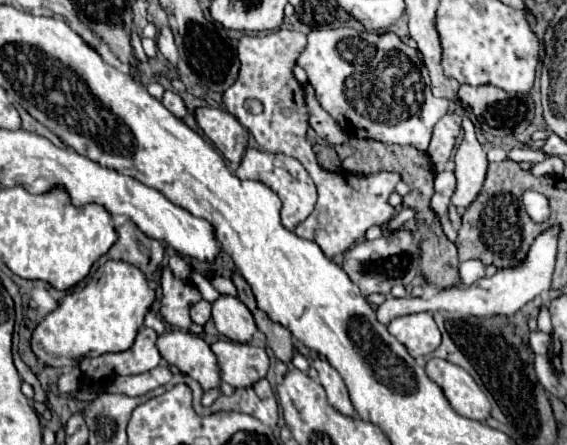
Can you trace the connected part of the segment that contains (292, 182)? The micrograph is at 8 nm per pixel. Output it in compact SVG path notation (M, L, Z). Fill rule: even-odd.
M247 148L239 168L235 170L235 176L241 178L241 180L263 182L265 186L269 186L281 198L281 204L283 204L283 208L281 208L281 224L287 230L295 230L311 214L311 210L315 208L317 188L311 182L309 172L295 158L284 154L271 154L271 152L257 150L257 148Z

